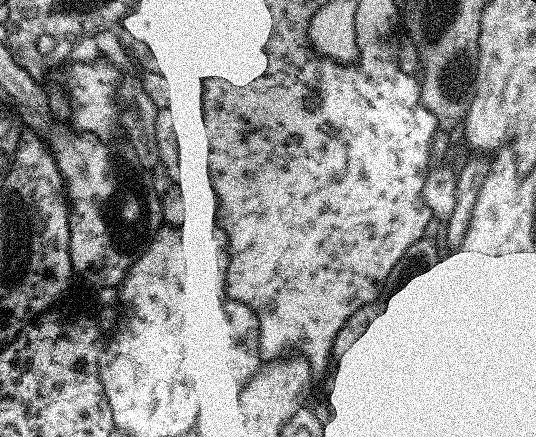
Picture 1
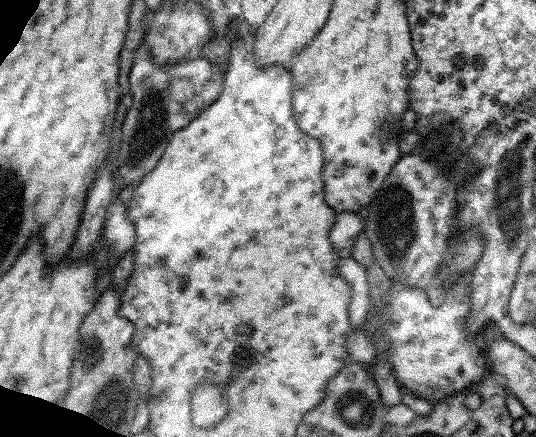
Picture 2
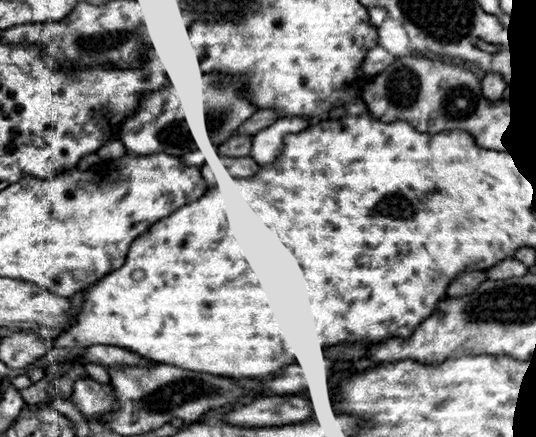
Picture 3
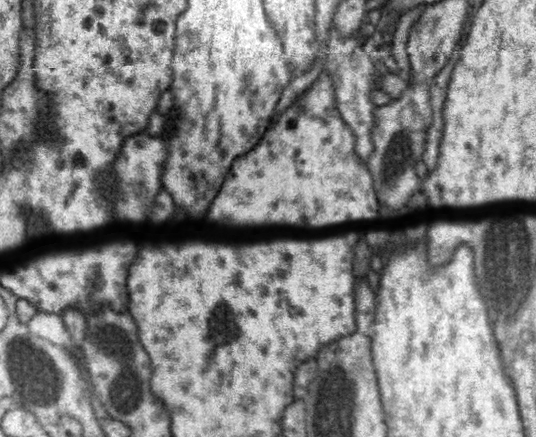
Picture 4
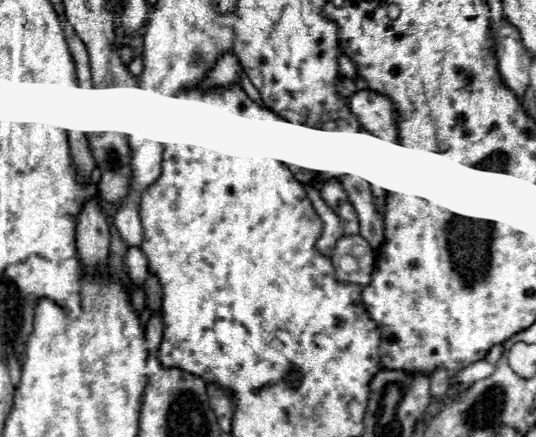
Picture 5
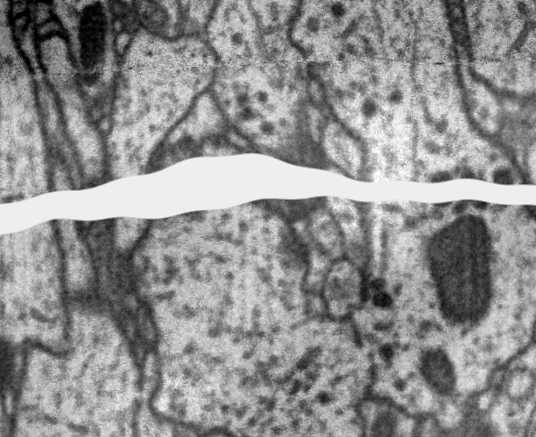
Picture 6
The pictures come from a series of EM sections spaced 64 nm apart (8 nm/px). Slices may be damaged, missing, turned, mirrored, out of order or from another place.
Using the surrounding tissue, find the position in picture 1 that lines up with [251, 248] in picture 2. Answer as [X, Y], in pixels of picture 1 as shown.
[309, 184]

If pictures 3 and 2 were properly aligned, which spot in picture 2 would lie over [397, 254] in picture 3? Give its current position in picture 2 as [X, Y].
[199, 330]

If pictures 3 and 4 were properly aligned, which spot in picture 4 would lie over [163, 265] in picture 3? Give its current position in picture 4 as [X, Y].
[263, 182]

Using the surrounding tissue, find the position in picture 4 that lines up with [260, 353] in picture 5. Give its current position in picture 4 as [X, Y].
[254, 308]

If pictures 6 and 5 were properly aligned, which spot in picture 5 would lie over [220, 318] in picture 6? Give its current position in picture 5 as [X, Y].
[228, 278]

